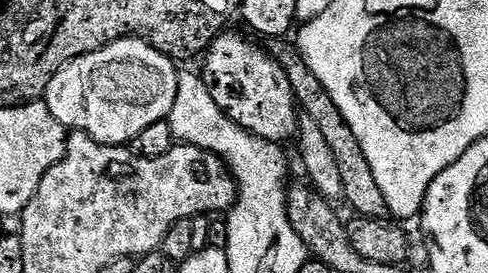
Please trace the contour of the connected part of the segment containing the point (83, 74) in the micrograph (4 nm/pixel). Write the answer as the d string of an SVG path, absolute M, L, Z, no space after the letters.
M131 37L129 39L121 39L112 45L108 45L99 51L93 51L87 55L80 56L79 59L73 59L63 71L58 72L50 83L50 88L46 91L44 102L49 107L50 112L58 121L60 121L71 132L83 131L84 134L90 135L97 143L108 143L111 145L130 145L137 140L138 136L144 133L144 129L148 129L148 125L156 125L163 121L169 120L170 111L176 105L178 97L178 81L180 78L180 71L177 71L175 60L171 59L169 55L165 55L162 51L156 50L152 44L141 38Z

